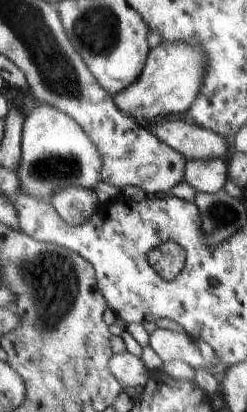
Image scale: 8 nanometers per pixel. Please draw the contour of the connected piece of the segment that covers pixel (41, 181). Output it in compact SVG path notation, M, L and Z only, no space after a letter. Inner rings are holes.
M38 103L32 112L28 114L28 116L24 119L23 122L23 133L22 133L22 140L21 140L21 165L18 169L18 176L19 176L19 191L24 189L27 193L42 199L43 201L49 202L50 195L59 188L67 187L70 185L84 187L87 189L94 190L96 184L101 180L100 178L100 171L102 168L102 157L98 152L94 143L90 140L90 137L82 130L82 127L73 119L70 118L67 114L64 114L61 110L54 108L53 106Z

